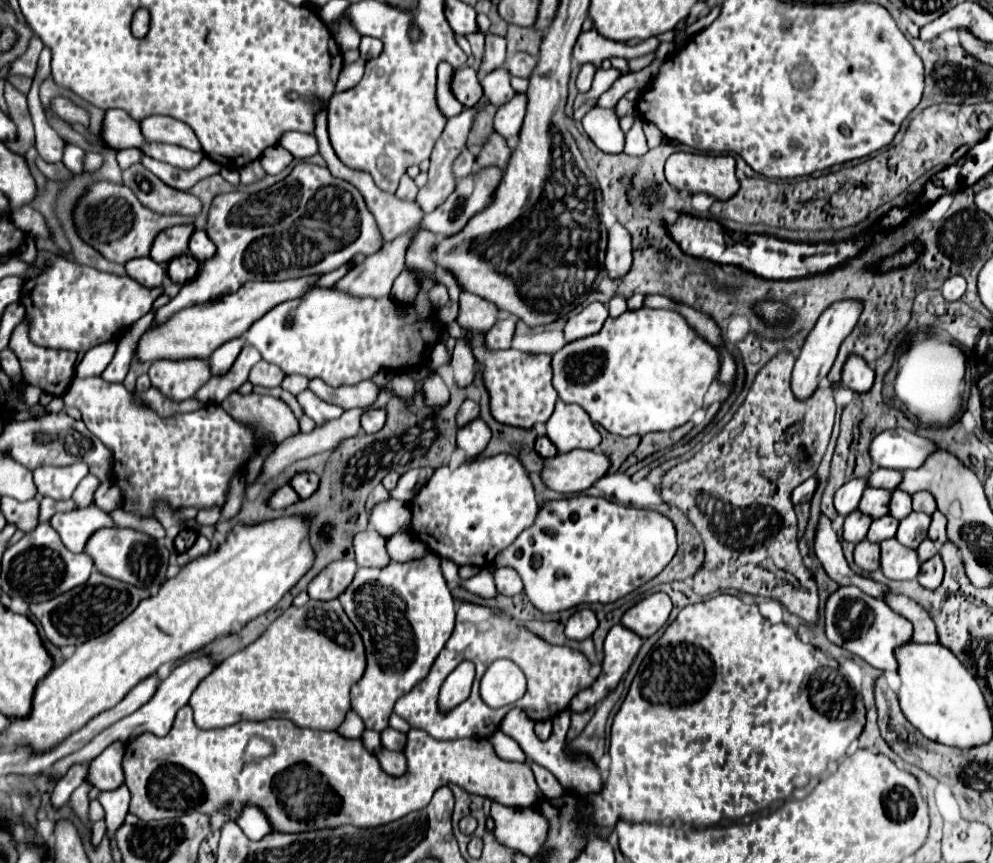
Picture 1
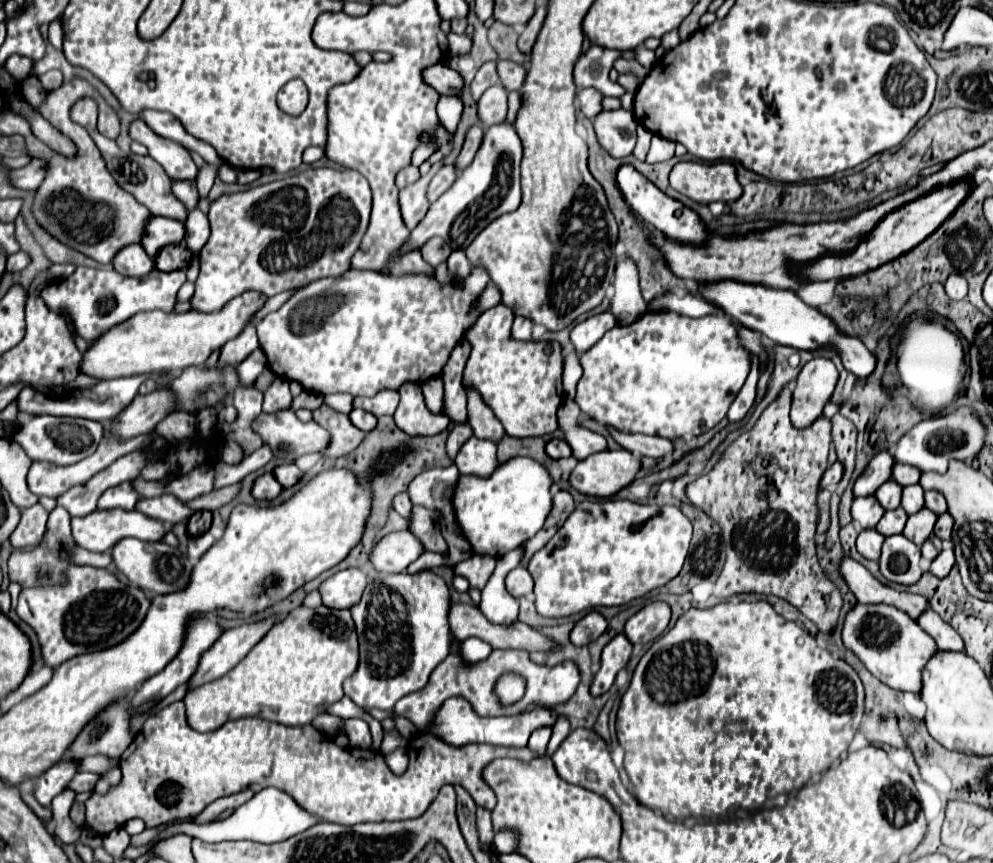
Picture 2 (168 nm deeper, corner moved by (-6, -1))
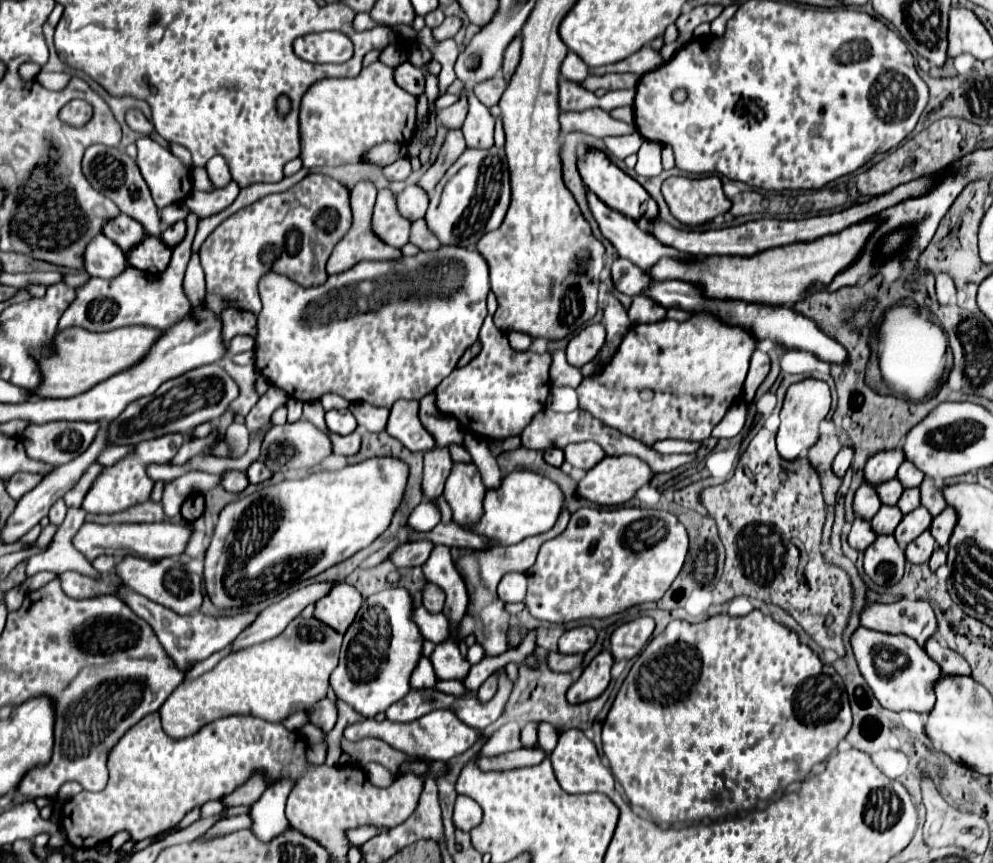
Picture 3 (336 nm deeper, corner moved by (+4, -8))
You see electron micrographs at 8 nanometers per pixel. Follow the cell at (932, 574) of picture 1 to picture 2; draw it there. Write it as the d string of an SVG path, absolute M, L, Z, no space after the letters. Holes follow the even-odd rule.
M948 548L948 550L942 550L938 558L934 558L934 562L930 564L928 572L934 574L936 578L946 578L952 566L954 566L954 550Z

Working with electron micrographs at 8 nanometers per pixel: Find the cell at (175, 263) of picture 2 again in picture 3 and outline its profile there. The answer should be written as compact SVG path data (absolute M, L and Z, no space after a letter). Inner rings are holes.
M150 237L144 239L144 243L138 243L132 253L128 253L128 263L140 271L148 273L160 273L170 263L170 247L164 245L160 239Z

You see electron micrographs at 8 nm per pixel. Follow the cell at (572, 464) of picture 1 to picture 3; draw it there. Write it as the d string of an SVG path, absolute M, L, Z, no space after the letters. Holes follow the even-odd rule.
M620 455L620 457L604 457L596 467L592 467L586 477L578 483L578 493L598 505L622 505L628 503L638 489L648 485L656 473L636 455Z

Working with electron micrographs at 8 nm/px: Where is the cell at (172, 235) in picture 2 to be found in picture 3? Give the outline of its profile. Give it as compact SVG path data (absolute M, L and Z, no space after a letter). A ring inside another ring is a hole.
M120 213L120 215L116 215L116 219L110 219L108 223L104 223L102 233L108 239L112 239L124 253L128 253L136 243L140 243L146 237L144 227L124 213Z

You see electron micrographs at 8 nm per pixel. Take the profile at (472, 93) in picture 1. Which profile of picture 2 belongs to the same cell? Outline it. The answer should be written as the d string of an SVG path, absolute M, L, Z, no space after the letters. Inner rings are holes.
M436 64L424 70L424 82L430 84L432 88L436 88L440 94L446 96L462 96L462 88L464 88L464 78L448 68L446 64Z

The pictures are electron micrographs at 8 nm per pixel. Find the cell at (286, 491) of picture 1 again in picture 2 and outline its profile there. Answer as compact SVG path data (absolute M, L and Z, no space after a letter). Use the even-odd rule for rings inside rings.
M264 474L262 478L256 480L252 494L256 500L274 500L282 494L282 484L278 484L278 480L274 480L272 474Z

